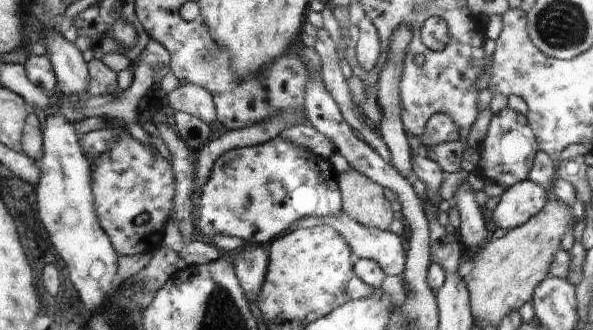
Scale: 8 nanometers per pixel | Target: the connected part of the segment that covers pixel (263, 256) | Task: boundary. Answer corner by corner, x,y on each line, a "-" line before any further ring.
247,244
247,247
235,256
236,276
251,301
255,301
263,281
266,280
268,252
262,245

